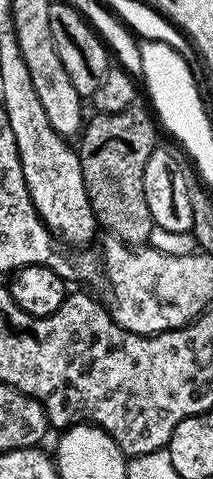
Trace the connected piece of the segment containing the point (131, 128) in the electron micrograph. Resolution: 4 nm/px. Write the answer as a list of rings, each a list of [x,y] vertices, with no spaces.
[[[139,108],[113,114],[93,113],[87,119],[78,138],[82,176],[86,180],[86,192],[92,211],[96,213],[97,223],[103,229],[105,226],[108,232],[123,240],[130,247],[145,245],[153,228],[150,208],[146,204],[146,188],[142,184],[142,176],[146,176],[146,160],[150,160],[150,152],[158,149],[156,128],[158,129],[158,126],[153,115],[151,113],[148,115],[146,111],[139,110]]]

